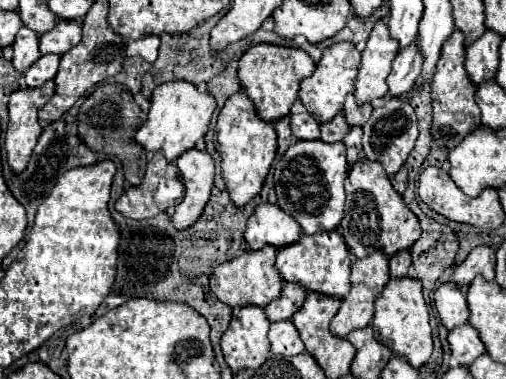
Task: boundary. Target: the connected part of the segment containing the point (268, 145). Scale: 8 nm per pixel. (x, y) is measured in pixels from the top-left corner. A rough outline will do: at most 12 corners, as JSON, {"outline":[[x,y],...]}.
{"outline":[[243,89],[215,125],[233,205],[261,191],[277,153],[273,123]]}

